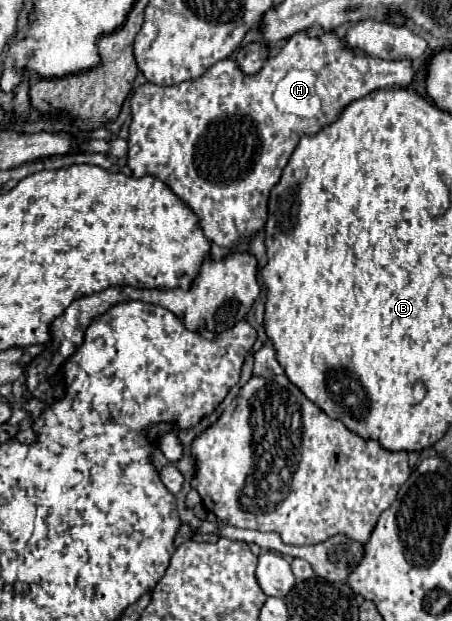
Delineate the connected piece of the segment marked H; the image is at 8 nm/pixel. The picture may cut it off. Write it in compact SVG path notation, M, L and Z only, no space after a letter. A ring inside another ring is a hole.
M297 33L291 39L287 39L283 49L275 57L271 57L265 63L265 67L255 75L245 75L239 71L239 67L233 59L223 59L223 61L217 61L215 65L211 65L205 71L205 75L201 75L199 79L193 79L193 81L183 81L179 85L169 85L169 87L161 87L161 85L153 85L153 83L145 83L145 85L137 87L131 97L133 121L129 125L129 155L127 155L129 167L135 177L143 177L145 173L149 173L153 177L159 177L163 183L167 183L173 189L173 193L177 197L181 197L199 215L205 237L215 243L221 243L221 247L231 249L243 241L249 243L251 237L265 227L269 191L279 181L281 171L287 165L287 159L291 157L293 149L297 147L297 141L301 139L301 135L315 135L319 129L333 123L339 117L339 113L345 109L345 105L349 105L351 101L361 99L361 97L369 95L371 91L383 89L383 87L395 87L395 85L407 87L413 81L413 77L415 77L415 69L409 59L387 61L387 59L377 59L377 57L367 57L367 55L353 55L353 51L349 51L335 33L325 33L321 37L309 37L305 33Z

